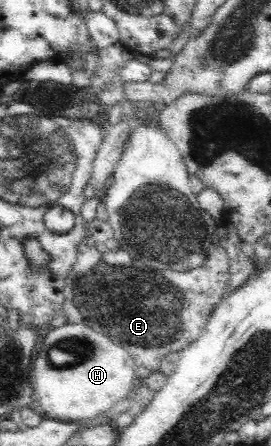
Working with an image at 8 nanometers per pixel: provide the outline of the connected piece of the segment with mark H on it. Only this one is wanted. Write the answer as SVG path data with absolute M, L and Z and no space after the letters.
M65 323L52 328L44 337L32 371L34 407L37 410L42 409L39 412L44 419L61 423L92 420L106 413L117 402L127 399L135 379L134 358L110 338L79 323Z

